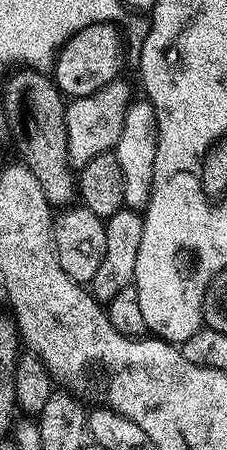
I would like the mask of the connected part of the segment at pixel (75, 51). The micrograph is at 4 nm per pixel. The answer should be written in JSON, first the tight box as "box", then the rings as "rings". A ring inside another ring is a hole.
{"box":[52,21,124,98],"rings":[[[105,21],[89,25],[62,44],[52,62],[52,80],[67,98],[92,95],[100,87],[119,80],[122,57],[124,61],[124,37],[117,24]]]}

